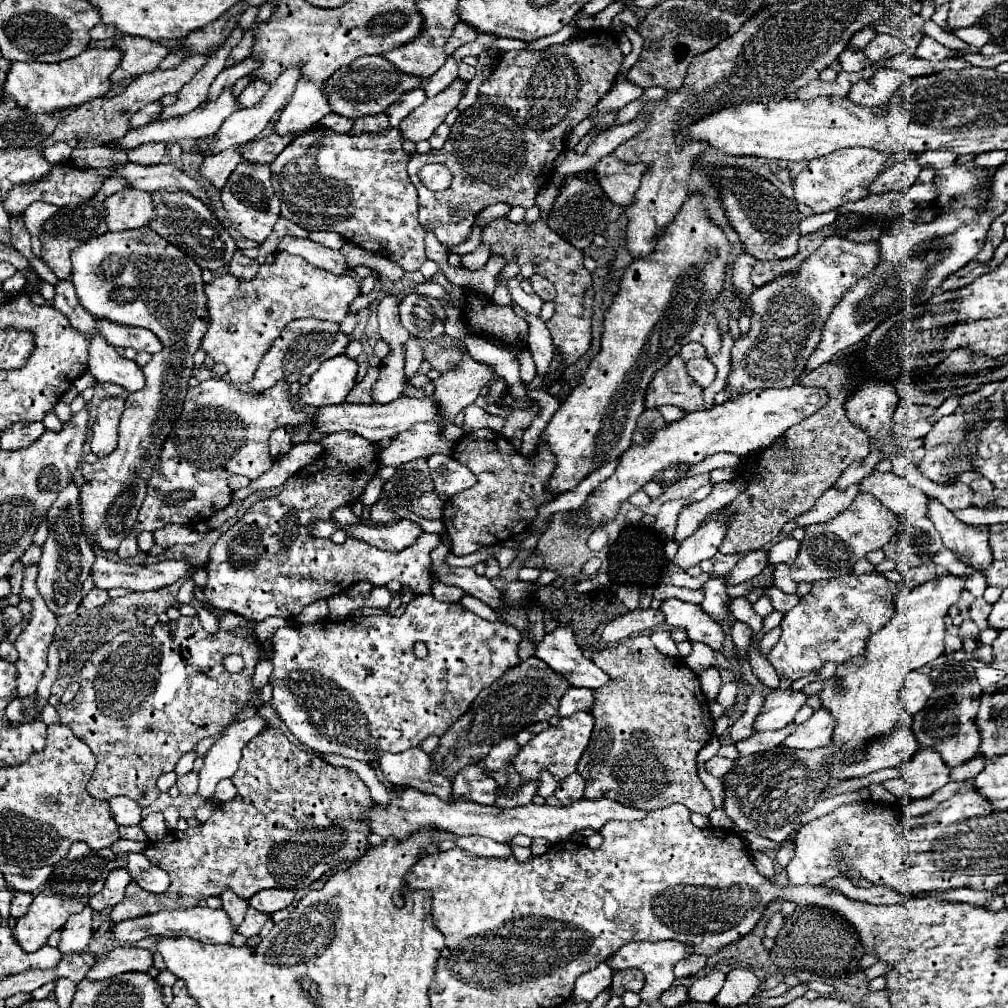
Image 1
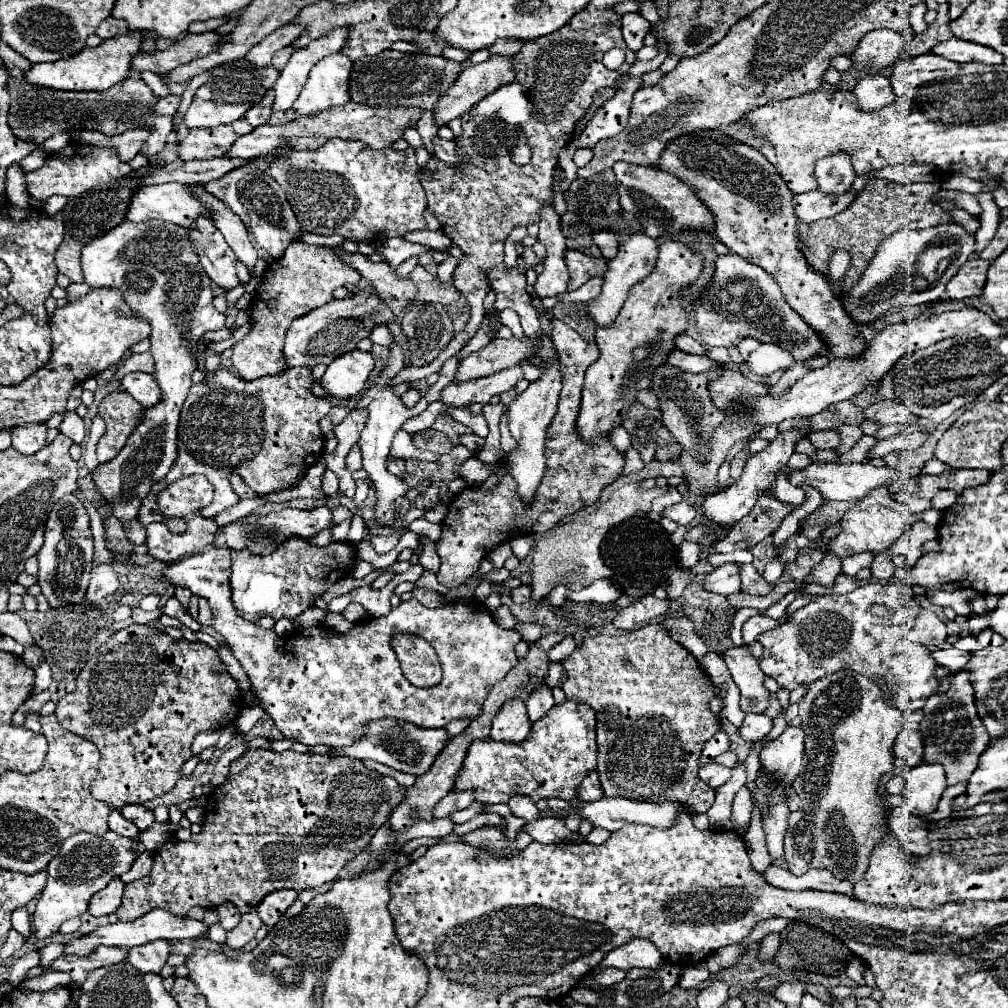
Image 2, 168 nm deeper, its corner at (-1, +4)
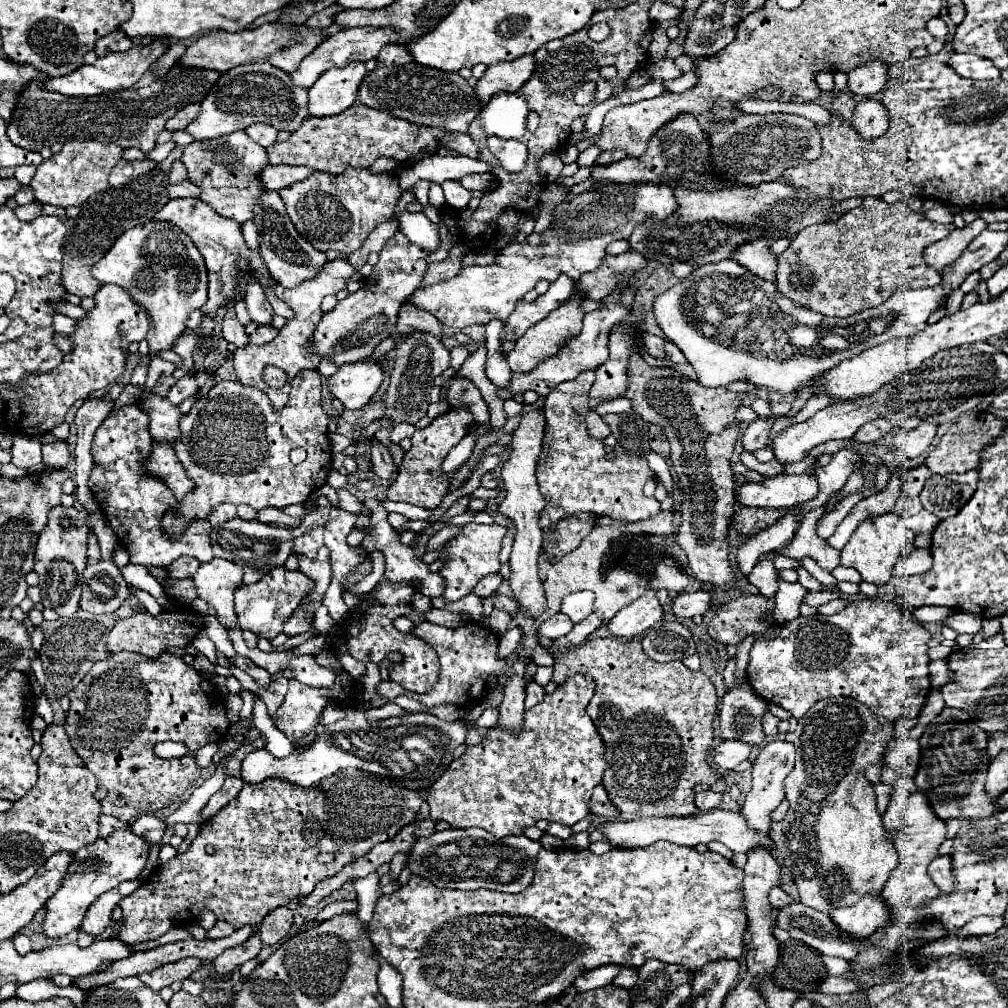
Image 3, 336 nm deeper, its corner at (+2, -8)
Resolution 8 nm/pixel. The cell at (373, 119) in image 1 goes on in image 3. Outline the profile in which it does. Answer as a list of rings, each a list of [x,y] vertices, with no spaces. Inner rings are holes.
[[[354,103],[352,109],[346,109],[334,117],[310,117],[304,121],[296,133],[286,141],[266,147],[270,165],[306,165],[316,171],[342,173],[344,167],[370,167],[378,157],[392,157],[400,163],[412,165],[438,151],[440,139],[446,135],[444,129],[420,127],[404,119],[396,119],[388,113],[366,107],[364,103]]]

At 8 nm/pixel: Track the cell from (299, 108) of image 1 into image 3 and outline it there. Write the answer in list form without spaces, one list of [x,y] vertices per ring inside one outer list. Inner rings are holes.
[[[364,63],[328,69],[308,91],[308,117],[332,117],[346,111],[356,101],[364,75]]]

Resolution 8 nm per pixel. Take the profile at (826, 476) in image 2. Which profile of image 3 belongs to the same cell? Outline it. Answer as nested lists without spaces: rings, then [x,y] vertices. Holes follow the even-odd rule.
[[[814,473],[778,475],[762,483],[744,483],[738,491],[738,501],[746,507],[794,507],[818,495],[818,481]]]

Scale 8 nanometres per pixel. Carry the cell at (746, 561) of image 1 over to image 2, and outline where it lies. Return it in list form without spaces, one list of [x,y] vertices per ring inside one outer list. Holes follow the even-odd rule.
[[[725,563],[717,567],[713,573],[703,577],[703,589],[717,593],[717,595],[731,595],[741,591],[741,581],[739,581],[739,567],[735,563]]]

